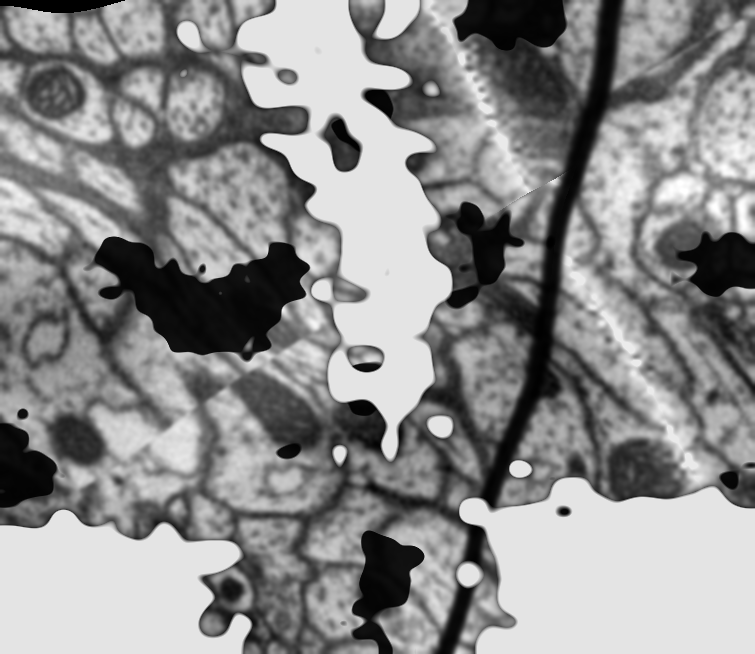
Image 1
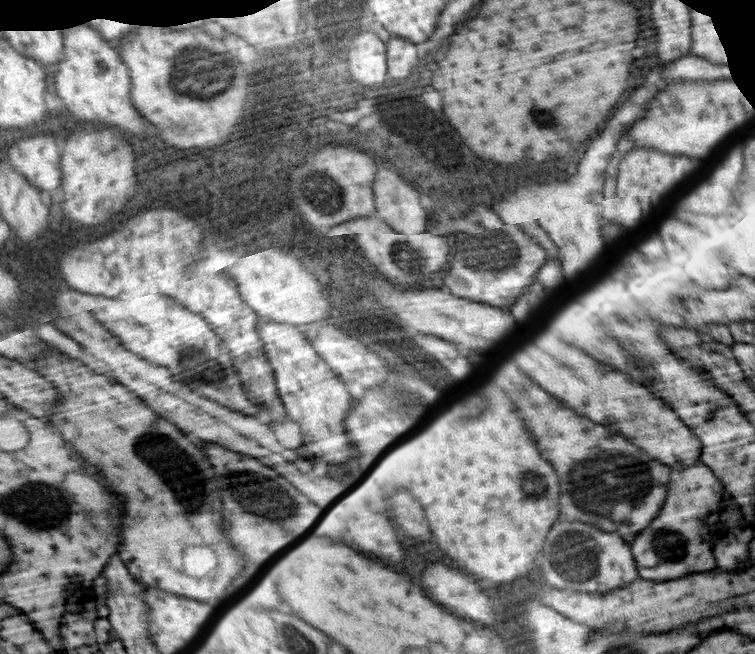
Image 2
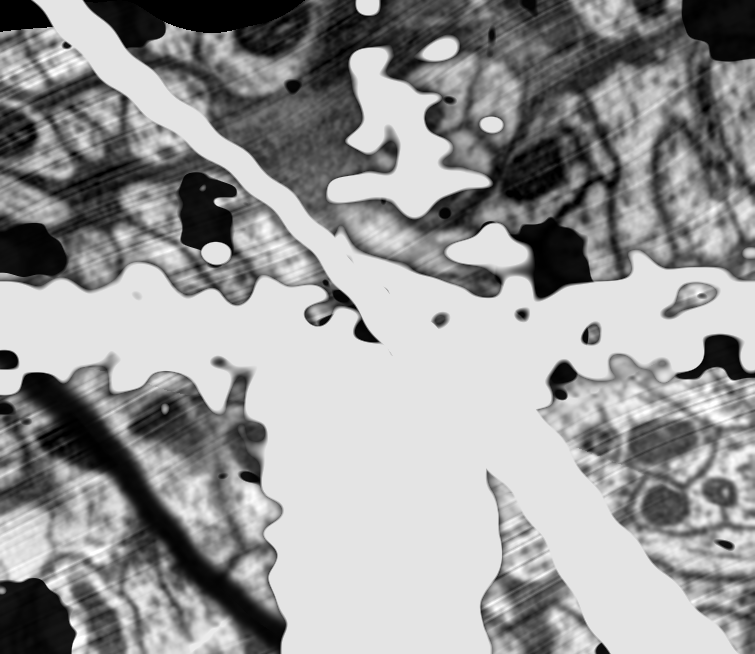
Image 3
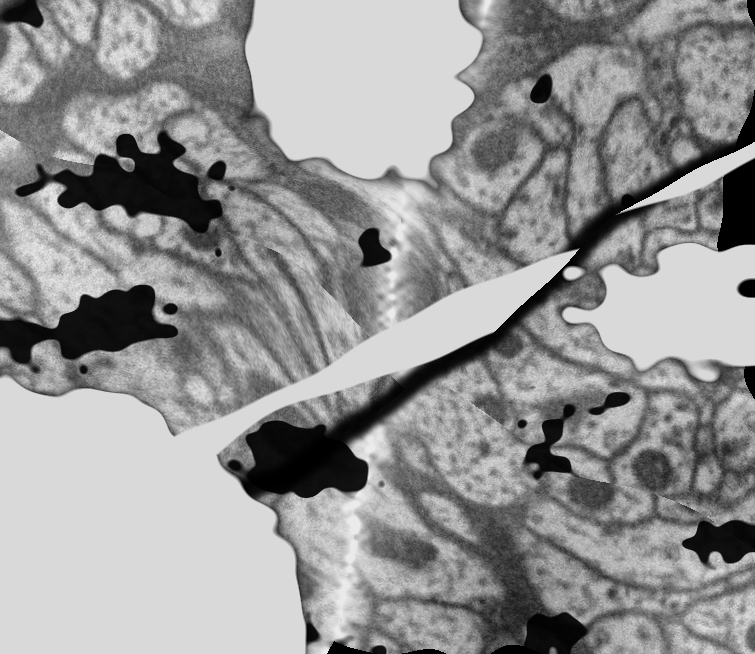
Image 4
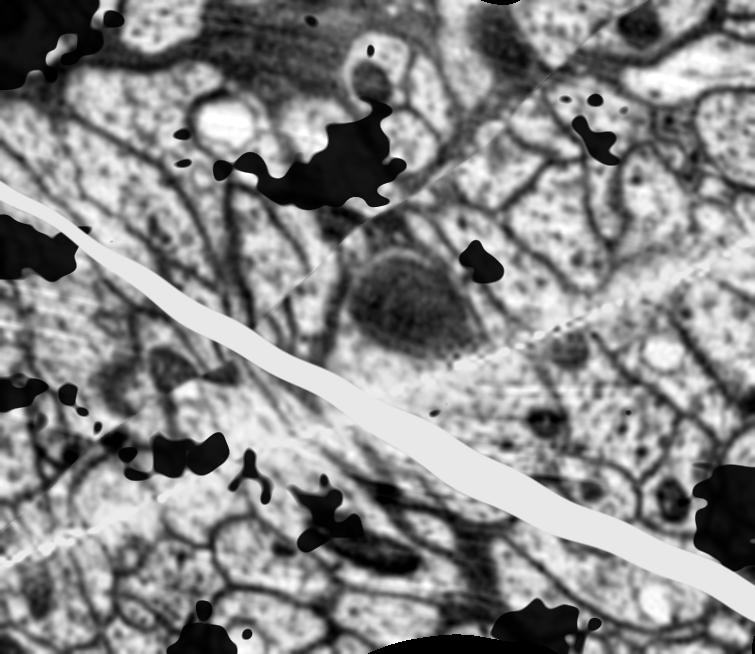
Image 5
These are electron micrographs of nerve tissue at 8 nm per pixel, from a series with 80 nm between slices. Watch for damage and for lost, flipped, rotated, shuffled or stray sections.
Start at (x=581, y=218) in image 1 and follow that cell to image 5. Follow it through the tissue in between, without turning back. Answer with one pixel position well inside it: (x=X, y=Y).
(x=549, y=217)

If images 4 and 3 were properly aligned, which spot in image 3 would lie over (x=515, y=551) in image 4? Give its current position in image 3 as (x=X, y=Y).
(x=535, y=628)

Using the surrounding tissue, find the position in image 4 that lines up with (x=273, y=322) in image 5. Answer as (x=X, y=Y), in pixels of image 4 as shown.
(x=325, y=405)

